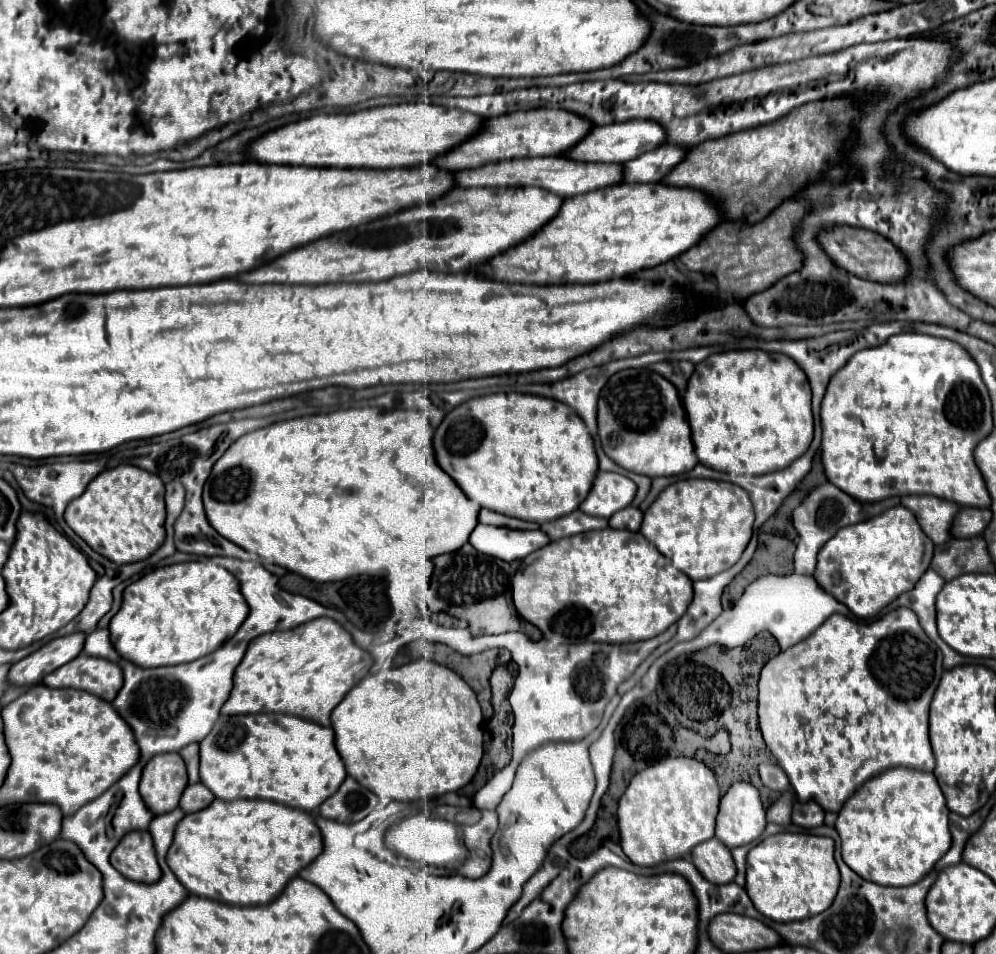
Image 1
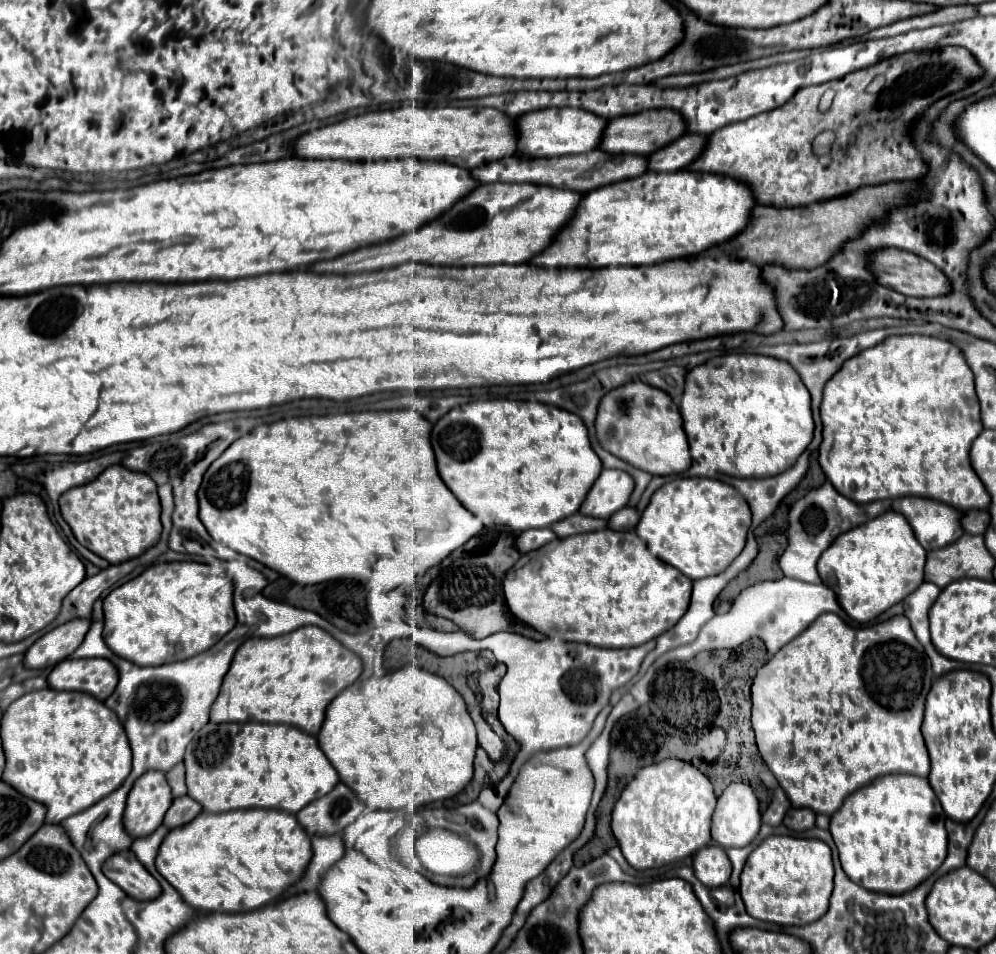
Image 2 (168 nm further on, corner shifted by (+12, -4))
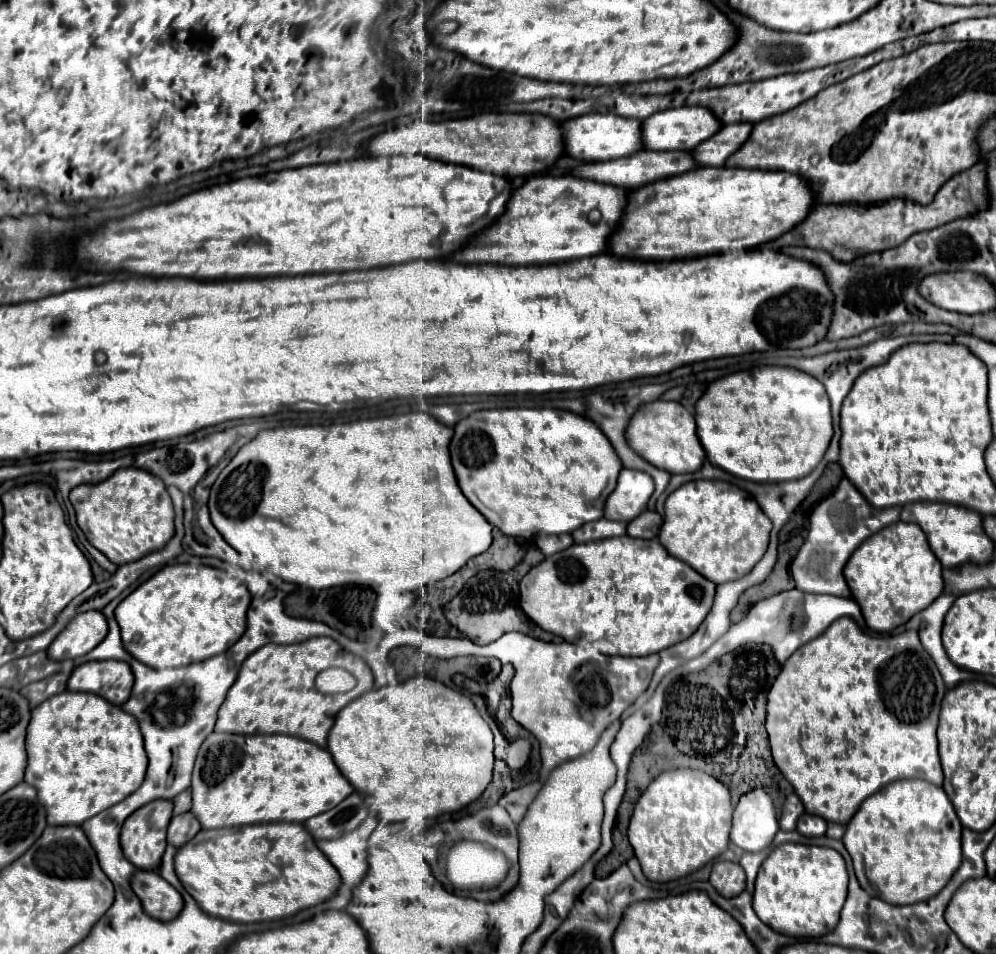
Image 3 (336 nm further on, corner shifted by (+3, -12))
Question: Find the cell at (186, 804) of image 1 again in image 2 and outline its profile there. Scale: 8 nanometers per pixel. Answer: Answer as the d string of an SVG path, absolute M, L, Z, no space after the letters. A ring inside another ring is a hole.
M179 796L179 798L173 800L171 808L167 810L163 824L165 824L169 830L175 828L175 826L183 826L183 824L191 822L201 810L203 810L203 808L197 804L197 800L189 798L189 796Z

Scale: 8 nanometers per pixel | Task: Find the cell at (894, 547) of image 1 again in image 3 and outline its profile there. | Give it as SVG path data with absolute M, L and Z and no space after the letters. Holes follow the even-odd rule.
M896 522L892 526L882 528L880 532L872 534L848 560L844 568L844 578L852 590L852 598L860 604L864 620L868 628L876 632L892 632L894 628L906 624L914 614L930 606L934 598L938 598L944 592L944 580L942 580L942 564L932 554L926 534L918 524L906 524Z

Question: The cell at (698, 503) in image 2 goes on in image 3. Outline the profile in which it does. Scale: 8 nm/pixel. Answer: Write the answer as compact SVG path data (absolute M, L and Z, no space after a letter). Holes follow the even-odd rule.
M696 480L672 492L664 504L660 544L712 582L724 584L746 576L764 556L772 522L762 514L754 498L722 480Z

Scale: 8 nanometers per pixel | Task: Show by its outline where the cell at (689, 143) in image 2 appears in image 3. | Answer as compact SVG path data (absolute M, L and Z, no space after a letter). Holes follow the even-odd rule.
M738 122L734 126L724 126L718 134L714 134L710 140L702 142L692 154L694 160L698 160L698 166L724 166L726 158L734 154L746 142L746 136L750 136L754 124L750 122Z

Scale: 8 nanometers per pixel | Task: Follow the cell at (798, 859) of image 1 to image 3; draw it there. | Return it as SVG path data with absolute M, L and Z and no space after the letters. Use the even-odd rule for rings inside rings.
M780 844L762 862L754 890L754 912L772 930L794 938L818 938L832 932L848 894L844 858L822 846Z

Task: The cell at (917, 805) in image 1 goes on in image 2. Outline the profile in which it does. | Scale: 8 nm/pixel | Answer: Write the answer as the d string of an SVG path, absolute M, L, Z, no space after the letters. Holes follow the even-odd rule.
M887 774L875 778L871 784L853 792L843 806L831 816L829 832L839 850L841 868L853 882L873 892L901 894L921 884L931 872L935 872L947 856L947 832L943 808L927 778L913 774Z

